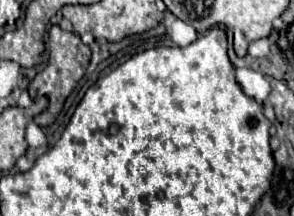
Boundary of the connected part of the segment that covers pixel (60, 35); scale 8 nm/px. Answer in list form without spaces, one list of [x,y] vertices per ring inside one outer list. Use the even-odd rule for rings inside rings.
[[[52,25],[52,29],[50,29],[50,59],[48,59],[48,65],[30,83],[30,91],[38,91],[38,93],[42,93],[42,95],[46,95],[50,99],[50,105],[42,113],[42,117],[36,117],[36,123],[40,127],[50,125],[56,119],[56,115],[62,111],[66,97],[72,93],[76,83],[84,77],[88,61],[90,61],[90,49],[86,45],[82,45],[80,37],[74,35],[74,33],[64,33],[58,25]]]

